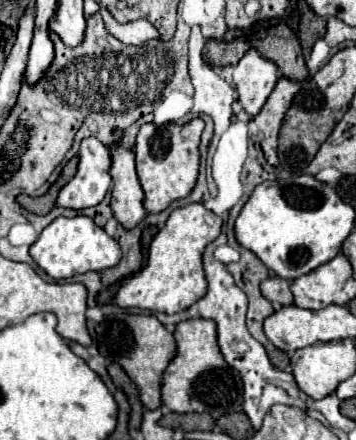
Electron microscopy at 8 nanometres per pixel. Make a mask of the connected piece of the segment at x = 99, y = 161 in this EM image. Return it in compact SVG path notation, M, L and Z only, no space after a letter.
M93 136L85 138L79 148L77 174L61 188L57 204L73 210L99 204L111 186L109 166L111 156L107 146Z

